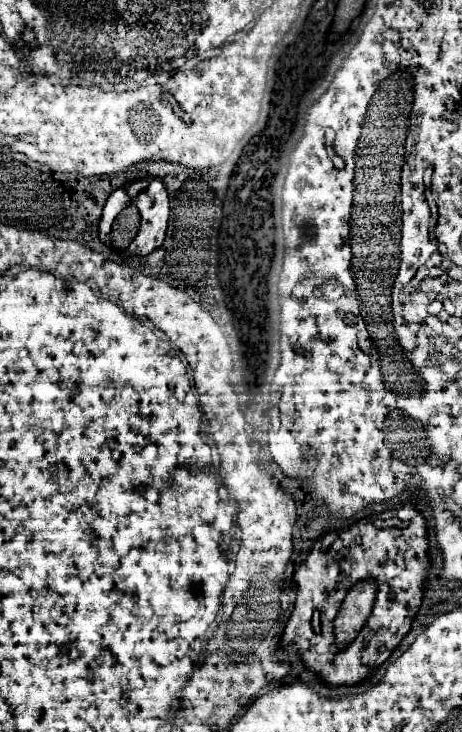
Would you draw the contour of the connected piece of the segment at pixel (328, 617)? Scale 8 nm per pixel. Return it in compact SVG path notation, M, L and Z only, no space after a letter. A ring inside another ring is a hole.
M414 500L396 506L394 510L398 510L398 518L406 528L378 528L374 522L362 520L350 530L338 534L334 544L326 550L322 550L322 542L318 538L306 560L296 568L294 580L298 586L298 596L292 616L284 628L282 644L286 646L294 642L308 668L322 674L330 686L356 684L364 680L374 670L374 666L380 666L410 632L412 620L422 604L424 582L426 574L430 572L426 518L418 512ZM362 578L374 578L378 586L372 618L368 618L366 626L354 642L346 644L346 648L340 648L336 644L332 624L342 598L352 588L352 584ZM316 610L320 612L318 630L312 626L312 616Z

